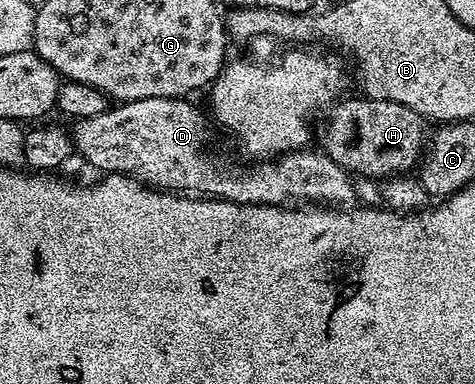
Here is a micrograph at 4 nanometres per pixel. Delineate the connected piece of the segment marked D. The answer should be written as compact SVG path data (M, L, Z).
M174 96L126 100L109 106L102 114L94 114L94 118L75 121L70 128L75 155L81 156L90 167L97 168L100 174L132 176L157 190L219 194L238 204L284 206L300 201L348 206L358 196L350 173L312 146L285 152L279 158L269 159L272 160L269 164L256 164L248 169L240 164L219 164L215 154L208 152L209 117L204 117L192 102Z

